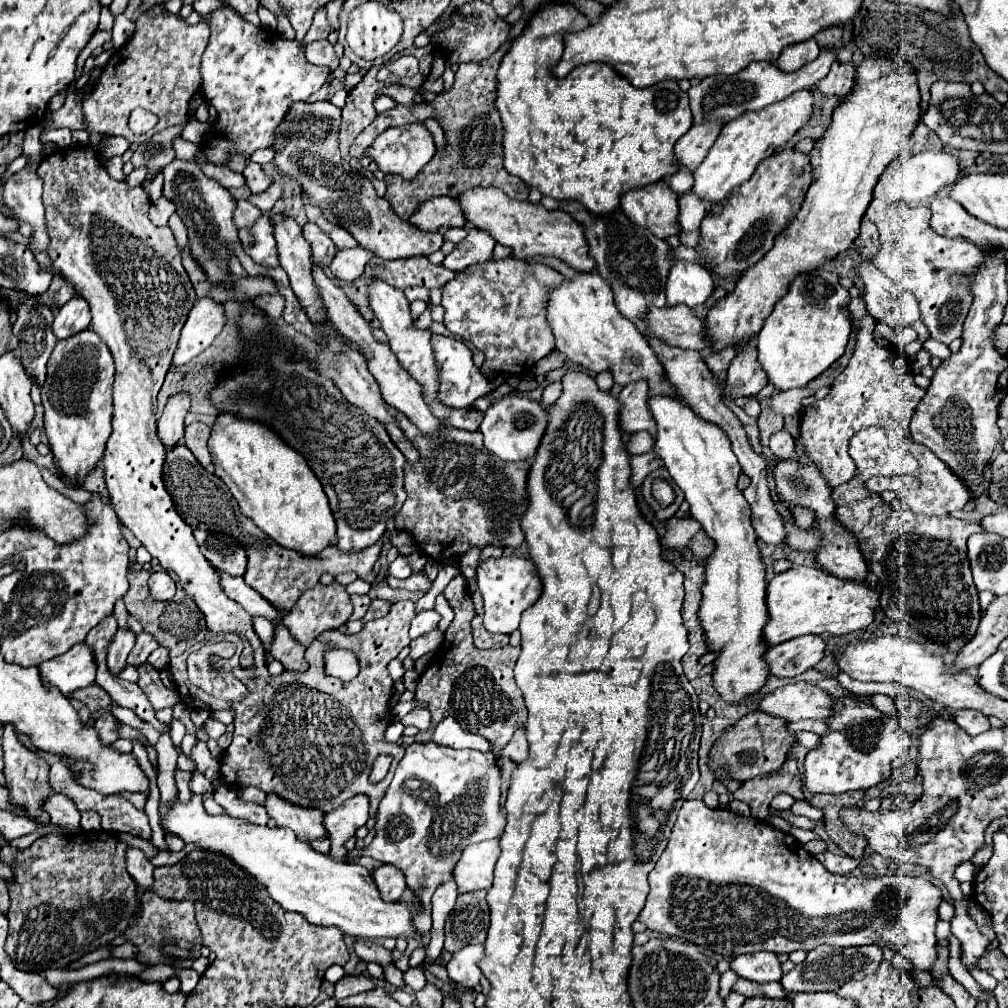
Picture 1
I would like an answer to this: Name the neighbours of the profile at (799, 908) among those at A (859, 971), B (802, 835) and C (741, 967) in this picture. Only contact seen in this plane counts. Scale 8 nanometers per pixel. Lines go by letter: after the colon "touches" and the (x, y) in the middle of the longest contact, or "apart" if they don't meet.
A: touches (845, 946)
B: touches (795, 840)
C: touches (752, 953)

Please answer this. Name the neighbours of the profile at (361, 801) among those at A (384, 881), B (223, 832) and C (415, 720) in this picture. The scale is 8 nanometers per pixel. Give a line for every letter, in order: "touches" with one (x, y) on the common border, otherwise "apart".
A: apart
B: touches (335, 858)
C: apart

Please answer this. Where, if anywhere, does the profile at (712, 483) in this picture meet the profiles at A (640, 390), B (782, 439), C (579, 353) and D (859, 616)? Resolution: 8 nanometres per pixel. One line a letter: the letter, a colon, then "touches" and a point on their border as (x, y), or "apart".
A: touches (653, 419)
B: apart
C: touches (664, 396)
D: touches (768, 616)

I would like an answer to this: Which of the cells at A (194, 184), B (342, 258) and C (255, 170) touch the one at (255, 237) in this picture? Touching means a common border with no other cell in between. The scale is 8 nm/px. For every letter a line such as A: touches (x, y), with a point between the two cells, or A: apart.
A: touches (237, 235)
B: apart
C: apart

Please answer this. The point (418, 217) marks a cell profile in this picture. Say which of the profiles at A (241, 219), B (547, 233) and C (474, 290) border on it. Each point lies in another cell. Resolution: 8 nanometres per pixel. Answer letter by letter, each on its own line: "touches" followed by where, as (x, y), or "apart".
A: apart
B: touches (462, 212)
C: apart

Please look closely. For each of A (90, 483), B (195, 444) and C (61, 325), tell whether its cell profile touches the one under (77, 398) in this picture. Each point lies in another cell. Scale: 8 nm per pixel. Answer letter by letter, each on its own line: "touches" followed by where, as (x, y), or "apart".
A: touches (88, 474)
B: apart
C: touches (74, 334)

